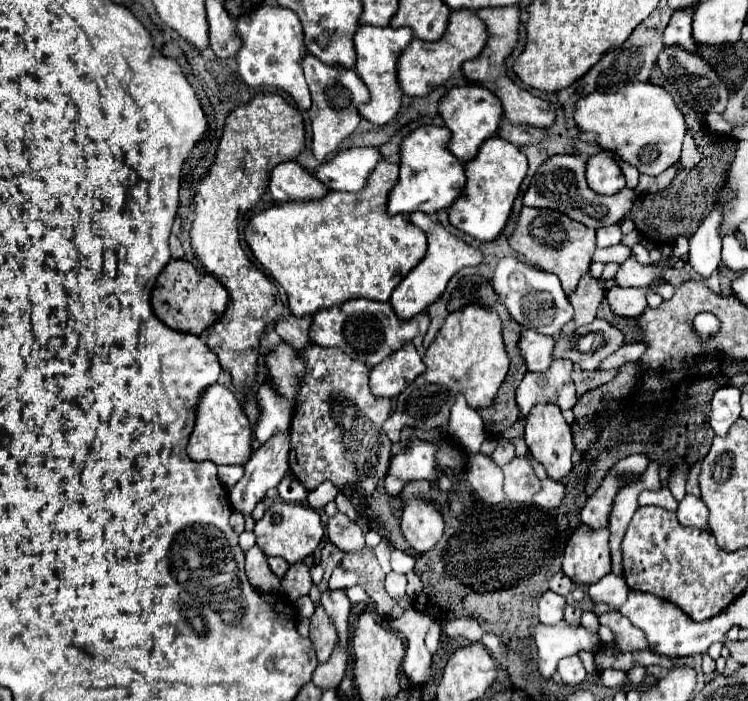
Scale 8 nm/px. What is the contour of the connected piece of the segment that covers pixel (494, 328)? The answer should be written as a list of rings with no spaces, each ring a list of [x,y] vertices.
[[[467,306],[449,314],[433,344],[427,348],[423,362],[427,370],[421,374],[421,382],[417,380],[415,384],[409,384],[397,396],[397,408],[383,424],[383,430],[393,444],[399,442],[399,434],[405,426],[419,430],[447,428],[449,410],[459,394],[463,394],[467,404],[475,410],[493,404],[509,370],[509,358],[501,336],[501,318],[497,312],[481,306]]]

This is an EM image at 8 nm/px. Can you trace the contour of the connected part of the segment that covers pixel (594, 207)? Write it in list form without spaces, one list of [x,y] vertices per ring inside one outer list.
[[[575,154],[547,158],[547,162],[533,176],[529,190],[523,196],[525,206],[559,210],[559,212],[567,214],[569,218],[573,218],[573,220],[577,220],[593,230],[597,230],[601,226],[619,224],[627,216],[627,212],[631,210],[633,200],[635,200],[635,192],[631,188],[623,188],[615,196],[603,196],[603,194],[593,192],[589,188],[589,184],[585,182],[585,162],[583,162],[583,158],[579,158]]]

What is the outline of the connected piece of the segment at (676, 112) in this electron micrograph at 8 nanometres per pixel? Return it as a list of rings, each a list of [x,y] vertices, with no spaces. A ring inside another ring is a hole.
[[[633,82],[625,86],[623,90],[615,94],[599,94],[593,92],[577,102],[577,112],[575,112],[575,122],[583,132],[593,132],[597,134],[597,142],[605,150],[613,150],[617,156],[621,156],[625,162],[633,164],[641,174],[651,174],[657,176],[665,172],[671,164],[675,164],[681,156],[681,144],[683,136],[687,132],[685,120],[681,110],[675,106],[673,96],[657,84],[651,82]]]

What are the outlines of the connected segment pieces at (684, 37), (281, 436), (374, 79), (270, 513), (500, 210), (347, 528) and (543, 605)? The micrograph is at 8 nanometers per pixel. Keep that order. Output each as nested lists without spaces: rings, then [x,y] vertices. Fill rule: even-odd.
[[[695,6],[693,8],[681,8],[681,10],[673,12],[671,22],[669,22],[669,26],[665,28],[665,34],[663,34],[663,44],[665,46],[677,44],[677,46],[685,46],[685,48],[697,52],[695,40],[691,36],[693,12],[695,12]]]
[[[289,430],[273,434],[259,450],[253,452],[253,456],[245,464],[245,474],[243,478],[229,490],[229,500],[235,512],[249,516],[255,506],[265,498],[265,492],[281,482],[281,478],[287,474],[289,464],[287,464],[287,454],[289,454]]]
[[[359,26],[359,28],[361,30],[357,30],[355,34],[355,52],[357,52],[355,72],[361,76],[361,80],[371,92],[371,100],[365,106],[361,106],[359,114],[377,126],[385,126],[397,116],[401,108],[401,98],[403,98],[399,80],[397,80],[397,60],[401,52],[413,42],[415,36],[413,36],[413,30],[409,28],[391,28],[391,26],[387,28]]]
[[[275,502],[271,508],[265,510],[263,518],[255,524],[257,546],[267,556],[285,558],[289,564],[295,564],[299,560],[311,556],[313,550],[319,546],[323,534],[325,534],[325,526],[323,526],[321,514],[313,508],[305,508],[295,502],[293,504],[291,502]]]
[[[497,136],[485,142],[485,146],[481,146],[477,162],[469,162],[469,166],[465,166],[465,174],[467,174],[465,196],[461,196],[461,200],[457,200],[449,208],[449,222],[451,226],[473,236],[475,240],[493,242],[495,238],[501,236],[501,232],[507,226],[513,202],[519,196],[521,182],[527,176],[527,158],[517,146]]]
[[[337,512],[333,518],[327,522],[327,536],[329,540],[343,552],[353,554],[361,552],[367,548],[365,544],[365,532],[357,522],[351,522],[345,514]]]
[[[547,590],[539,598],[539,622],[541,624],[557,624],[563,620],[567,600],[551,590]]]

